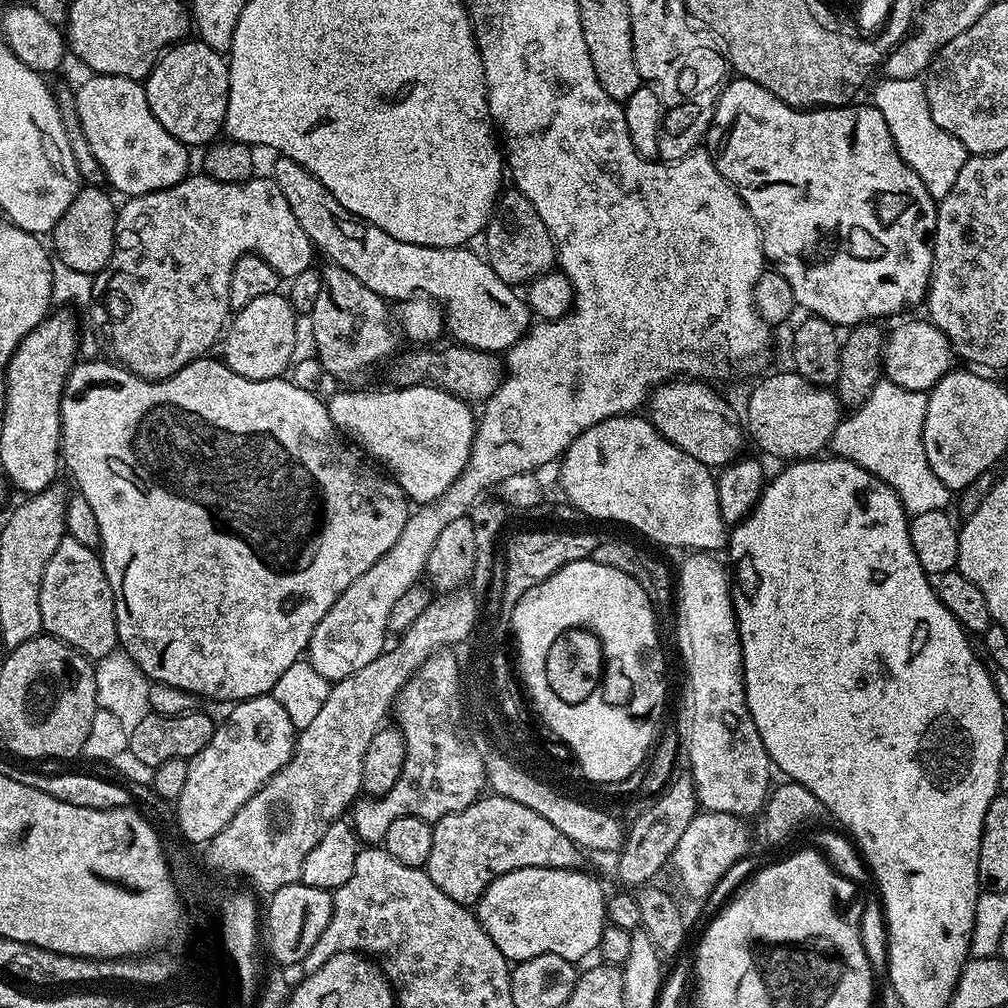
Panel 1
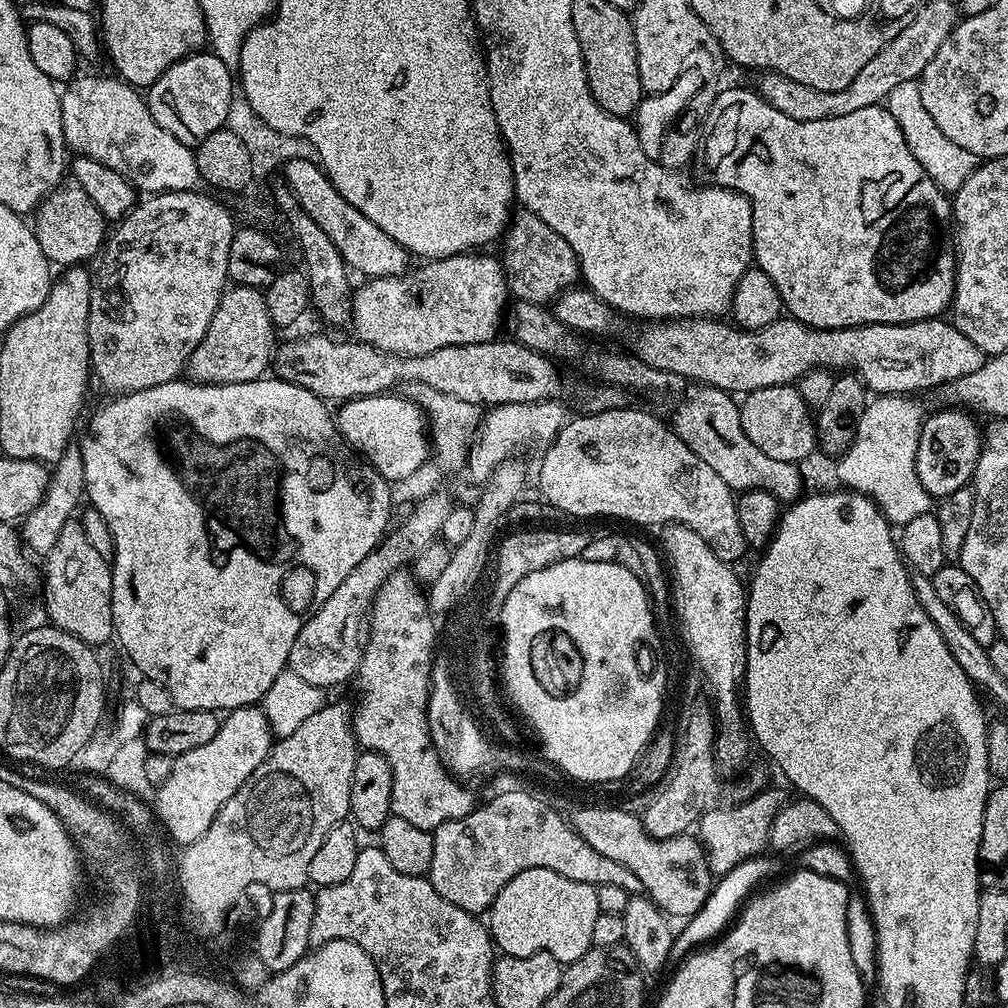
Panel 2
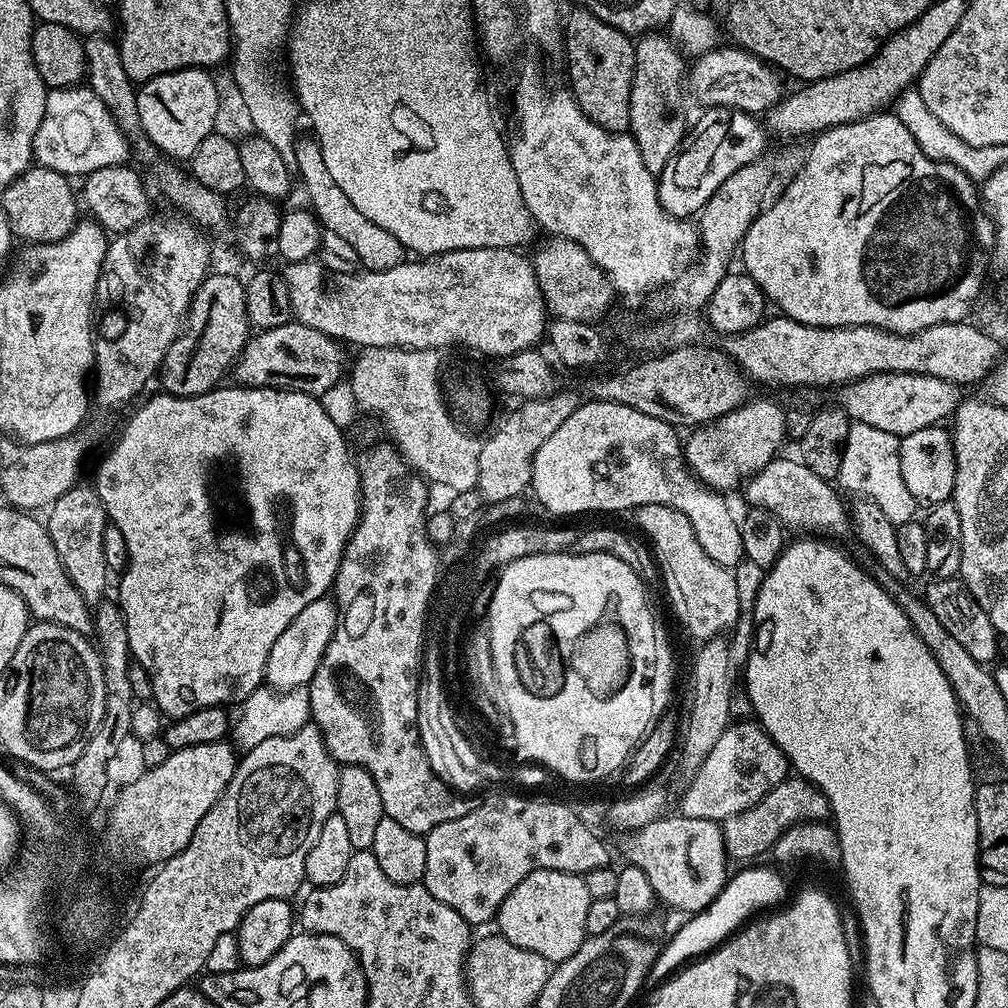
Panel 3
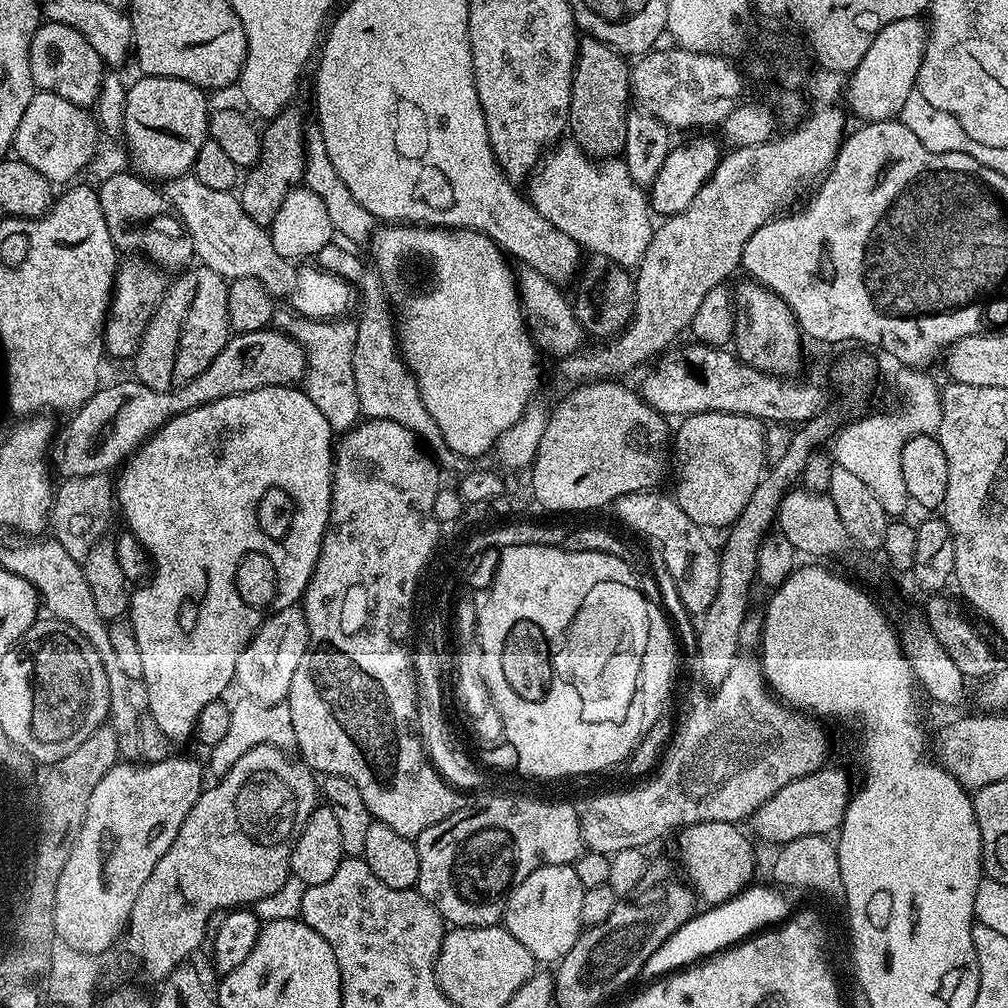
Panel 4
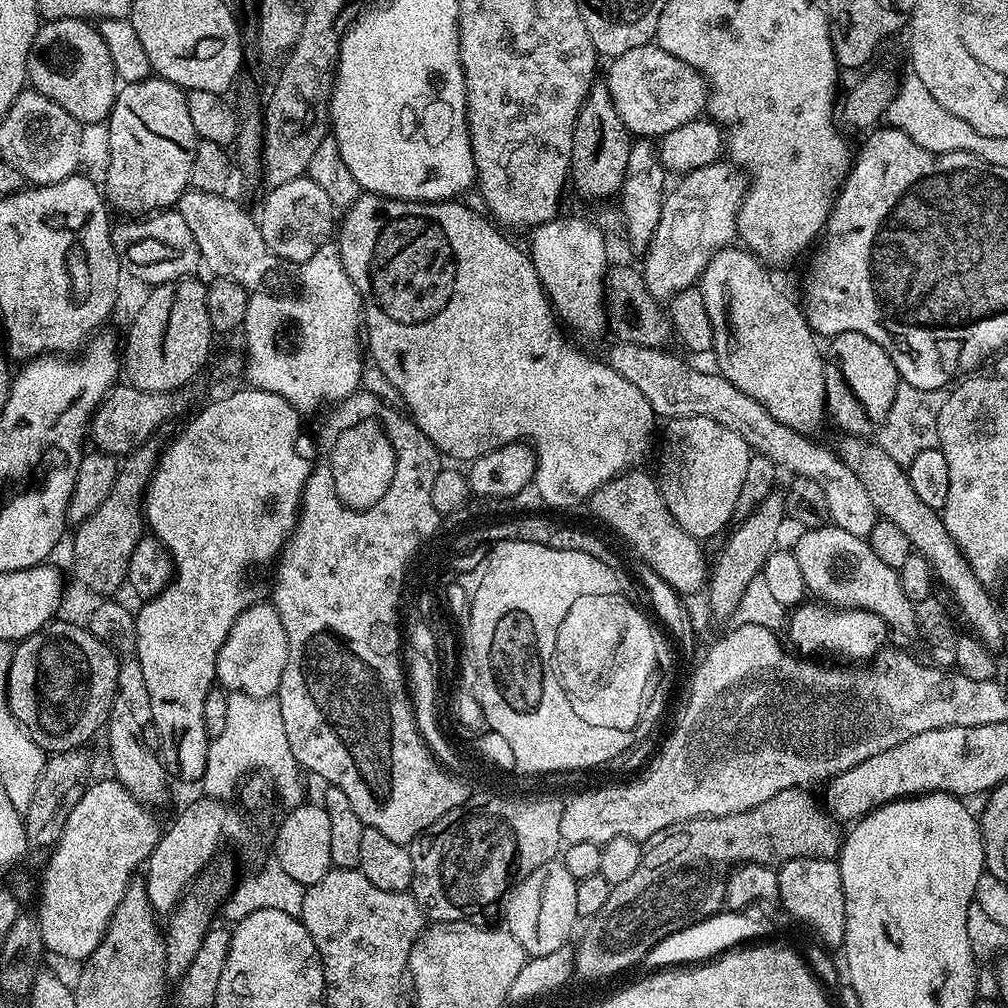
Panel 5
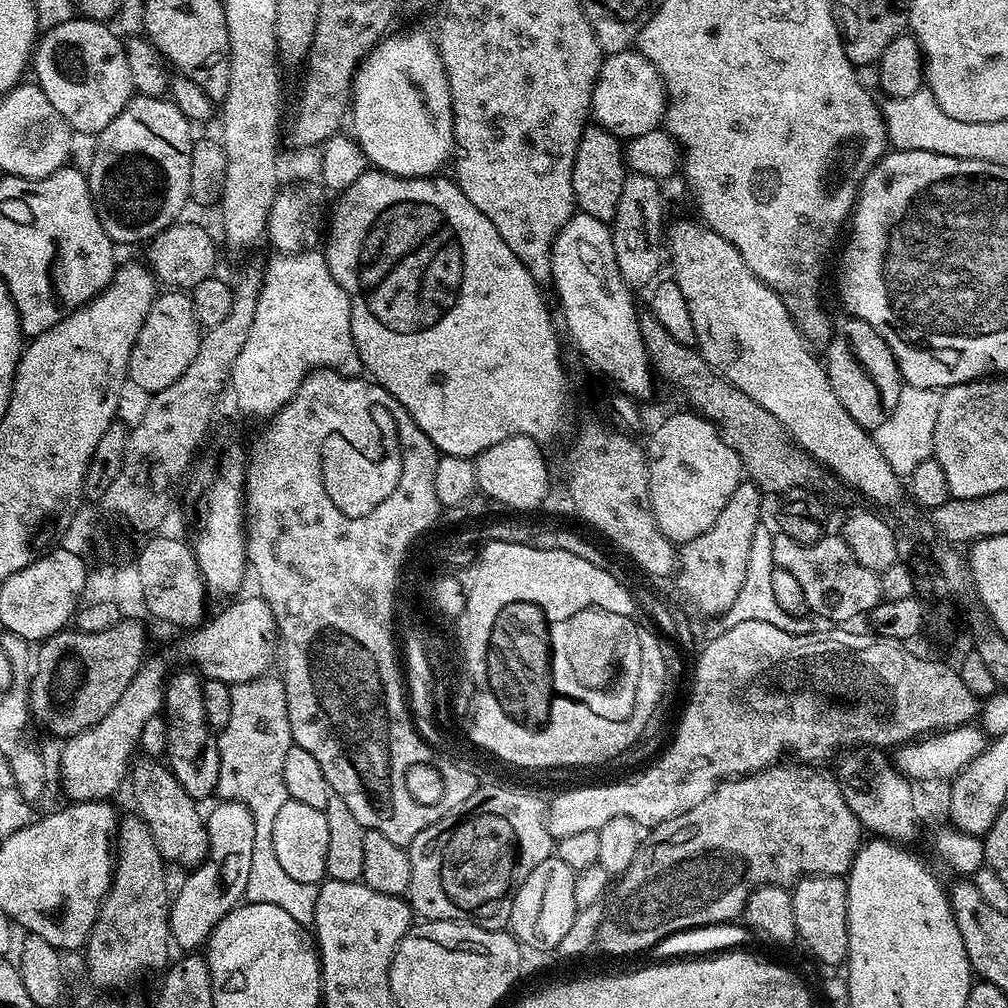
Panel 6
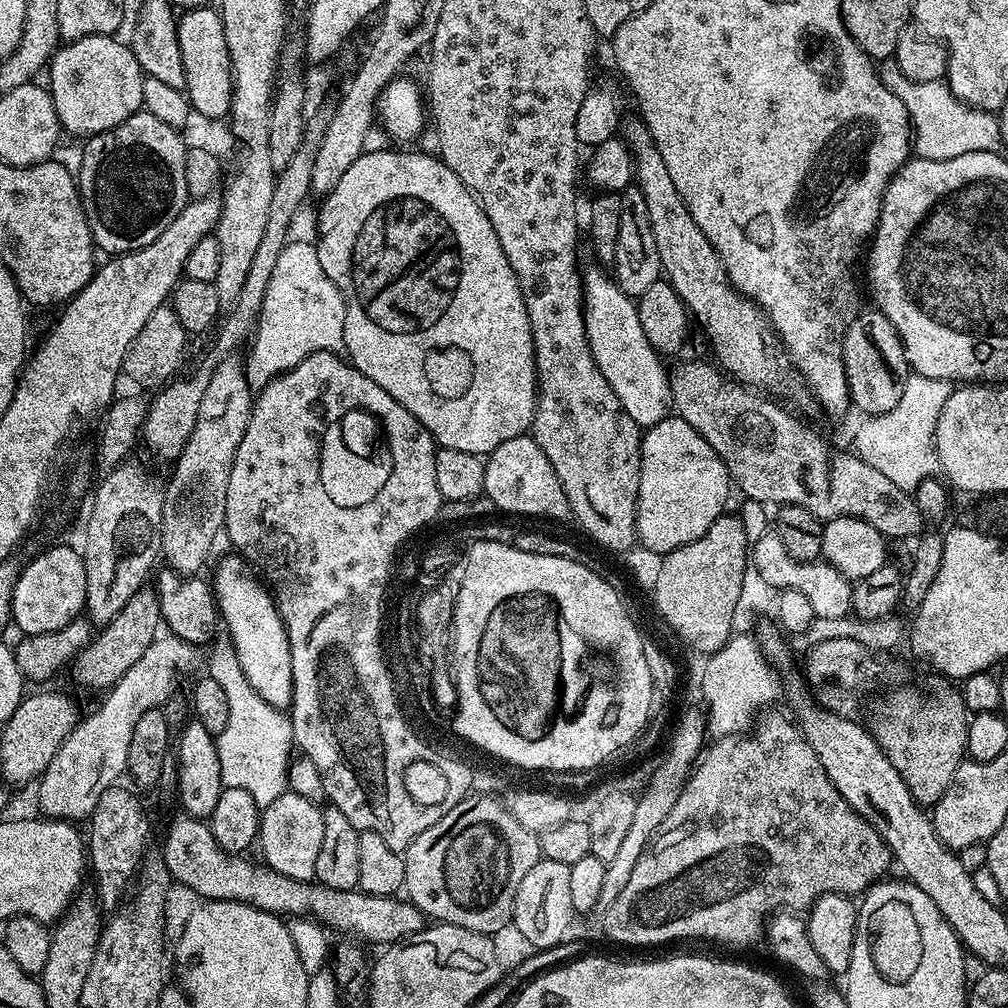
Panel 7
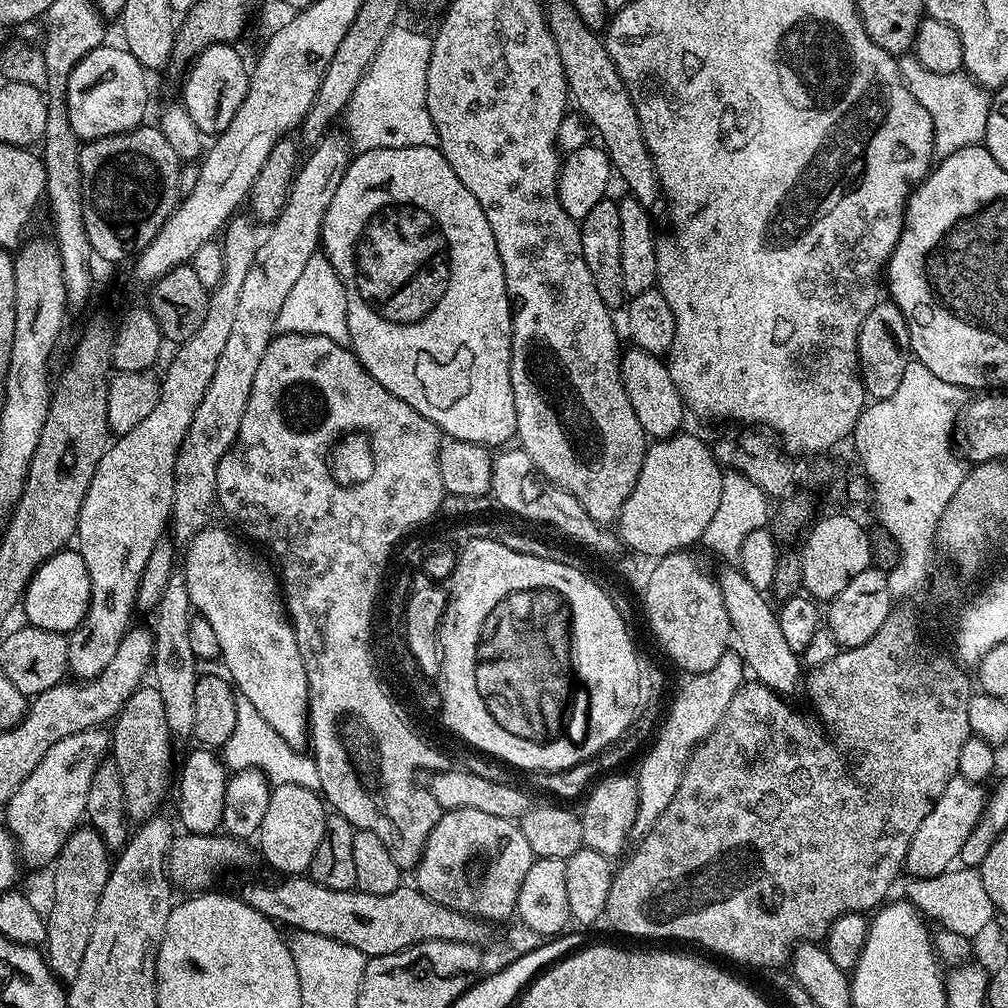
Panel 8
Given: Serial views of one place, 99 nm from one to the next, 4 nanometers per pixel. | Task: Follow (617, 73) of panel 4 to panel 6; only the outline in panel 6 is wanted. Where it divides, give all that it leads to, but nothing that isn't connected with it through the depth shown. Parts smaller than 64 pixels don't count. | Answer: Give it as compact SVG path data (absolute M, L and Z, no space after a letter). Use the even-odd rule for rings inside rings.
M599 126L585 127L574 158L572 185L576 207L581 212L611 225L618 214L618 198L622 198L622 182L626 175L625 149L622 140Z

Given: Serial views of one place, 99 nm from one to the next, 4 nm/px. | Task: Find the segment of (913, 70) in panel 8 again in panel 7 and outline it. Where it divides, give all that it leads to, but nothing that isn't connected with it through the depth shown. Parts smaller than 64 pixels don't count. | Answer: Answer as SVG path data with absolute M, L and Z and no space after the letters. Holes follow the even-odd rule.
M899 74L887 77L886 83L908 112L910 144L919 159L945 160L962 154L994 152L1001 147L999 119L981 108L961 104L949 92L947 83L935 80L919 84Z

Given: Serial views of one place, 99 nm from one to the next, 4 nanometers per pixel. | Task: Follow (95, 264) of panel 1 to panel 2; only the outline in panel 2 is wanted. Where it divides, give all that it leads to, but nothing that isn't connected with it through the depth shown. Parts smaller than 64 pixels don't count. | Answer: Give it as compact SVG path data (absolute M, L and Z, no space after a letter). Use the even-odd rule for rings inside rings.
M65 178L49 196L45 196L34 213L34 231L42 253L52 266L80 266L106 244L106 219L90 195L76 180Z

